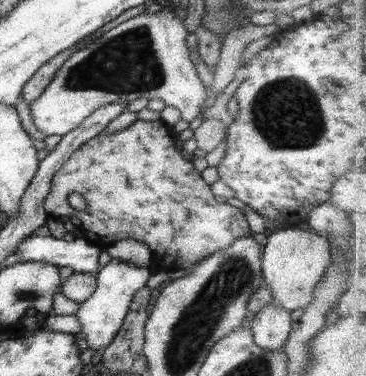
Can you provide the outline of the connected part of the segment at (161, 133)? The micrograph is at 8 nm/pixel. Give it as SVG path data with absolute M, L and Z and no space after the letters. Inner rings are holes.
M137 119L129 127L105 135L104 132L88 140L76 150L53 175L52 187L44 200L49 217L75 216L81 220L82 236L101 248L110 247L118 240L135 239L144 242L153 252L153 261L161 270L189 269L205 260L211 253L226 249L239 237L251 237L247 219L240 208L215 199L210 185L197 171L192 161L186 160L175 147L175 134L161 119ZM79 192L87 200L87 208L77 212L69 205L67 196Z

